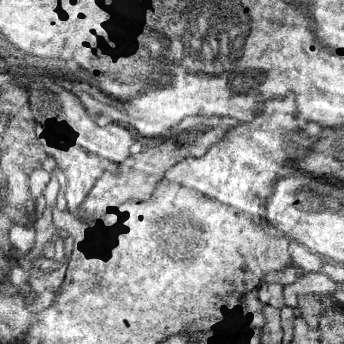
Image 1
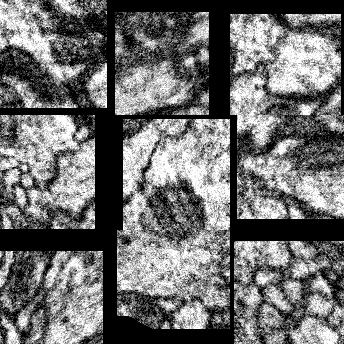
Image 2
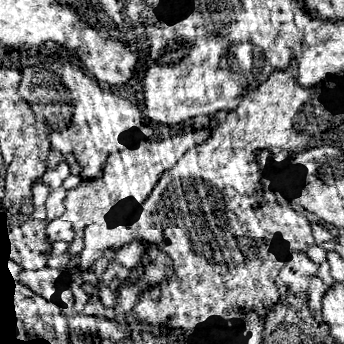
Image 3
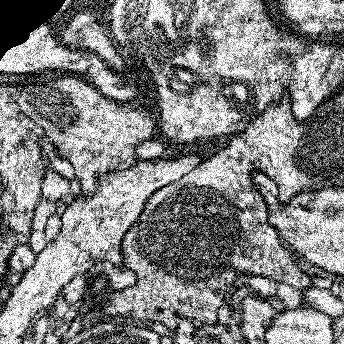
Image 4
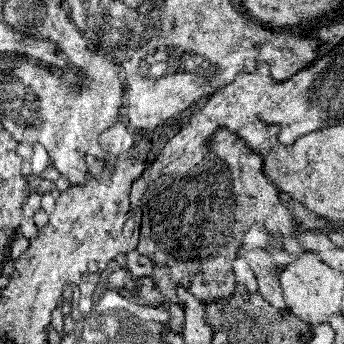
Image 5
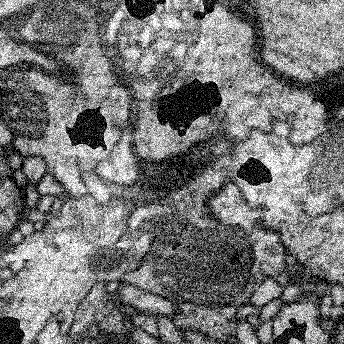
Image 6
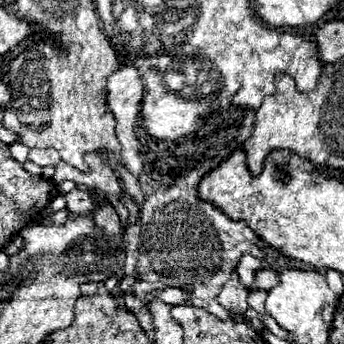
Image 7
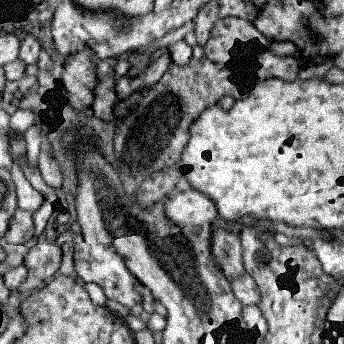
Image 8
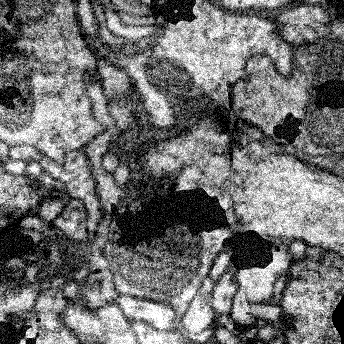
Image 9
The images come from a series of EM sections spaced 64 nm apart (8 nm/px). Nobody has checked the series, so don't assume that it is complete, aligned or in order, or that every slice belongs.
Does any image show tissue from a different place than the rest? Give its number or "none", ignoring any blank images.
8

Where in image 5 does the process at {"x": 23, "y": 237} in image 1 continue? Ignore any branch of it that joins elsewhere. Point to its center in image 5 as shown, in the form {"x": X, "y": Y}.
{"x": 20, "y": 243}

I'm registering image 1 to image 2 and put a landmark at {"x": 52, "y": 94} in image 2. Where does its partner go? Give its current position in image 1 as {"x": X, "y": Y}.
{"x": 99, "y": 103}

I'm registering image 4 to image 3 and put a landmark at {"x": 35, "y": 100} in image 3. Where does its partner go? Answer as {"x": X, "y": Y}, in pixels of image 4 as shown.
{"x": 36, "y": 109}

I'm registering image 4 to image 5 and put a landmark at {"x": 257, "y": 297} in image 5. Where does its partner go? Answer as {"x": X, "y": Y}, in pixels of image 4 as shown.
{"x": 237, "y": 330}

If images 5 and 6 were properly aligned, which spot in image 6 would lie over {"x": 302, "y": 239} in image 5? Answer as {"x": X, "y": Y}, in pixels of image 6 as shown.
{"x": 297, "y": 296}

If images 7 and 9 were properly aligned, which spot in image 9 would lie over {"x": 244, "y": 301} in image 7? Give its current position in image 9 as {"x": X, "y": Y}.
{"x": 210, "y": 316}

